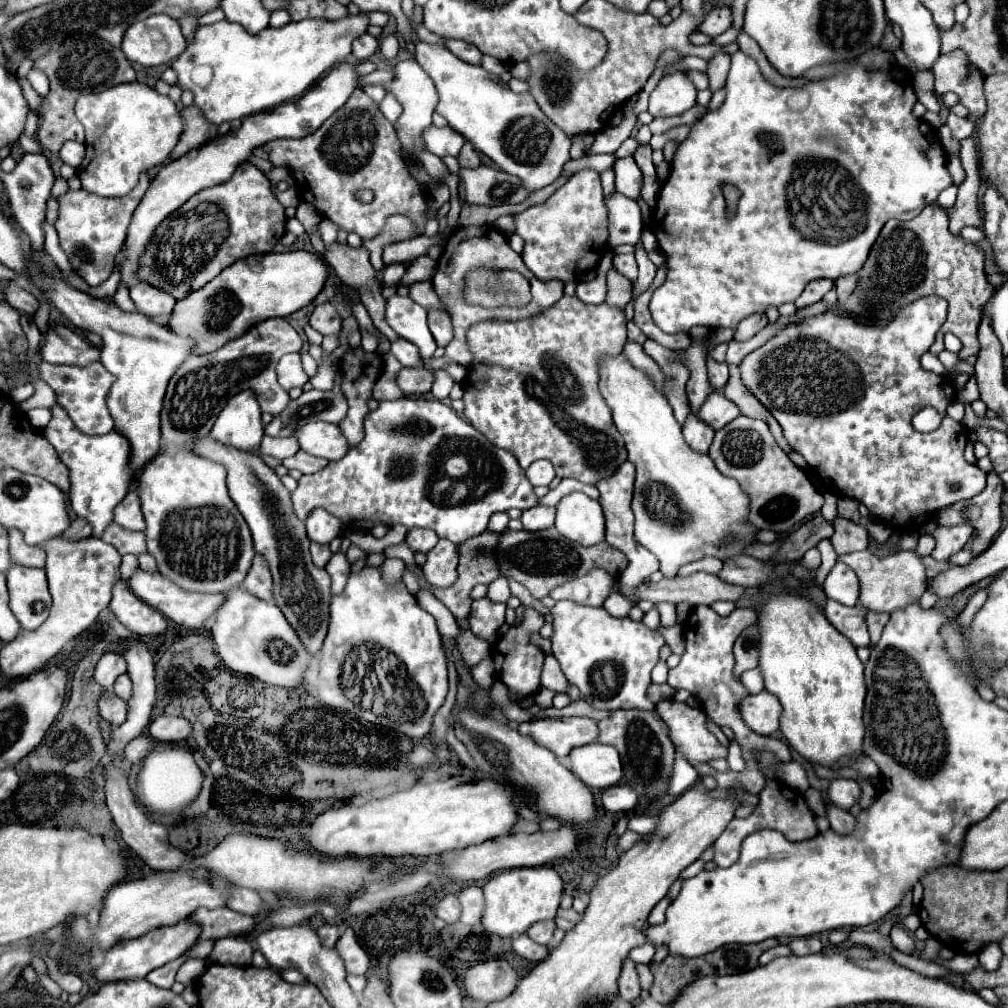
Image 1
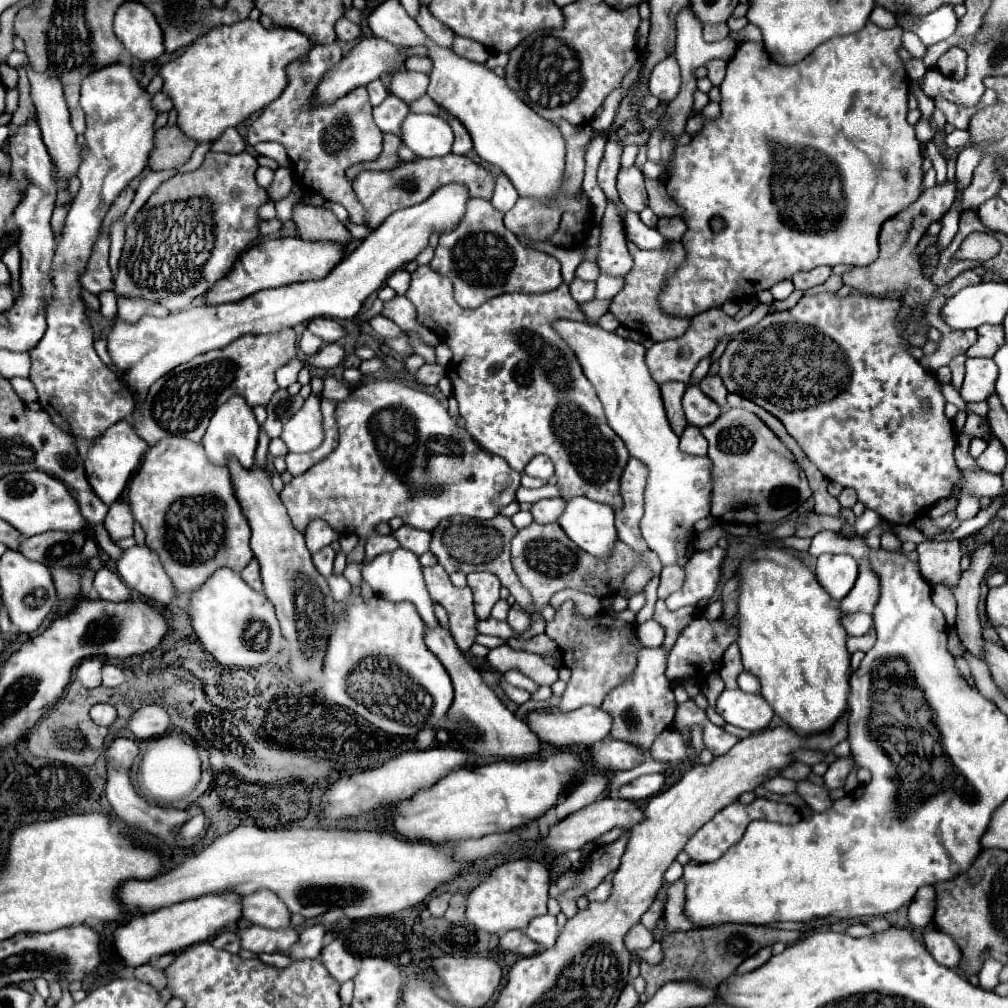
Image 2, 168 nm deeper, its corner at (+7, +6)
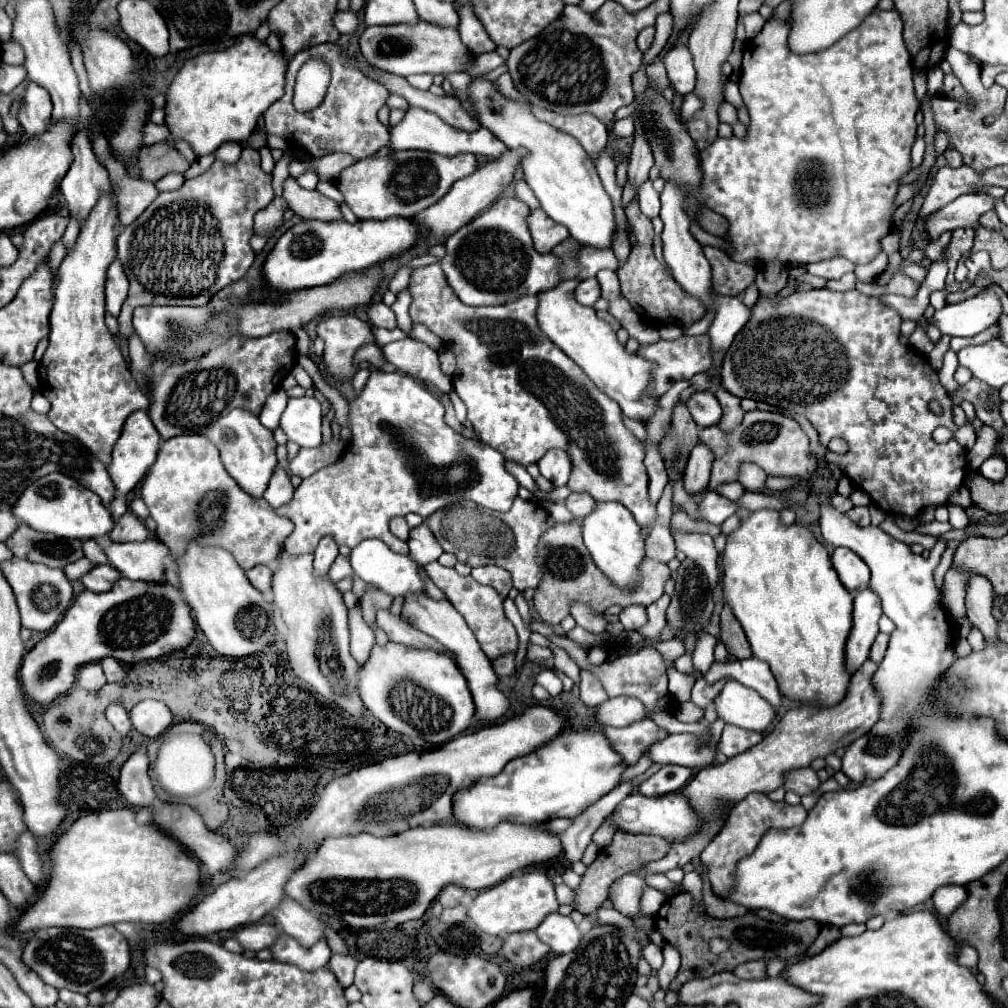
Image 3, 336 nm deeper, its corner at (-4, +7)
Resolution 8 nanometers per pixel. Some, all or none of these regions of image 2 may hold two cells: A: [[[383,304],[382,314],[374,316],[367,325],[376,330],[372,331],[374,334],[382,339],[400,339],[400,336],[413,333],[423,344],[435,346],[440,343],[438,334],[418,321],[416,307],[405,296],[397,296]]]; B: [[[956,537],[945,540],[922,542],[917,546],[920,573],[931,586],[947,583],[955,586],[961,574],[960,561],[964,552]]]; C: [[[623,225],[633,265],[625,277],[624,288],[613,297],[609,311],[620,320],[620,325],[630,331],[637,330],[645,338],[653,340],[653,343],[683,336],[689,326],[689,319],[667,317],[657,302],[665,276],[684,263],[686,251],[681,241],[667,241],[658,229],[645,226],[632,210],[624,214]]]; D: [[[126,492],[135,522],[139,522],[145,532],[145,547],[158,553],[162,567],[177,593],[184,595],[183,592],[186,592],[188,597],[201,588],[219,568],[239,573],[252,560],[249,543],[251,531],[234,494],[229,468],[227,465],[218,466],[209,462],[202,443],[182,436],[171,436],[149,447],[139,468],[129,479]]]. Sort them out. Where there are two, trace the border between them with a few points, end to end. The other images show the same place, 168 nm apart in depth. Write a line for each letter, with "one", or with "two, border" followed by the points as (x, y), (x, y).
A: two, border (381, 315), (391, 319), (406, 333)
B: one
C: two, border (627, 241), (630, 240), (642, 249), (662, 248), (666, 245), (667, 241)
D: one

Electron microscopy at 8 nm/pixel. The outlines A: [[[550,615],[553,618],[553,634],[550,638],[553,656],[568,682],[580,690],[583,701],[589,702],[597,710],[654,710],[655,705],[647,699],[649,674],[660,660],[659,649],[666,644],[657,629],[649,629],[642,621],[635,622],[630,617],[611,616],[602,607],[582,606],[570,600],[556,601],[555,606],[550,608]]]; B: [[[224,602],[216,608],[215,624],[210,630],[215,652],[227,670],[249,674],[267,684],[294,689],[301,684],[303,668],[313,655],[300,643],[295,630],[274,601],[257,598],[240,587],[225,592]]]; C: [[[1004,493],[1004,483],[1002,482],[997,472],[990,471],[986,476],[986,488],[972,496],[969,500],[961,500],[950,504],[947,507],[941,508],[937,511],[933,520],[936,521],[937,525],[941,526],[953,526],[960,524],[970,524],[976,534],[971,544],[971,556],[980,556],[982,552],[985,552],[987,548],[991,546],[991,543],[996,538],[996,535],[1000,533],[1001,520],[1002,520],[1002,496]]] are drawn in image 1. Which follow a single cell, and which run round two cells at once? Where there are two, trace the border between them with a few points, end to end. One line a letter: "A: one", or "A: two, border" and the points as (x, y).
A: one
B: one
C: one

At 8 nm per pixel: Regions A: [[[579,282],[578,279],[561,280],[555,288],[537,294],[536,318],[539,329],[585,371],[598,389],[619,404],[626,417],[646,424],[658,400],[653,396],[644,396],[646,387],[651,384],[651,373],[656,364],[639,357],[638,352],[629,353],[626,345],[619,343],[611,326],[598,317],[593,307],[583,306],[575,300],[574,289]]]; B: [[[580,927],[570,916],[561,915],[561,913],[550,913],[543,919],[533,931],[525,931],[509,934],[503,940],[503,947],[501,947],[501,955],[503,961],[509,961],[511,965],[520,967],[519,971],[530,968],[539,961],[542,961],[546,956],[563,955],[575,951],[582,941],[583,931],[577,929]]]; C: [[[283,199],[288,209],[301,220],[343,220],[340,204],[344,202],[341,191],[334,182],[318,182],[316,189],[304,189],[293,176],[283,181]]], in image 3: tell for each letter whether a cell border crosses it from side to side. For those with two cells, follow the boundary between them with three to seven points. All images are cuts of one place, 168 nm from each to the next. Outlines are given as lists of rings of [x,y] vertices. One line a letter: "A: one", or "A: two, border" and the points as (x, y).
A: one
B: two, border (534, 930), (536, 936), (548, 946), (551, 954)
C: two, border (315, 190), (332, 198), (339, 205)

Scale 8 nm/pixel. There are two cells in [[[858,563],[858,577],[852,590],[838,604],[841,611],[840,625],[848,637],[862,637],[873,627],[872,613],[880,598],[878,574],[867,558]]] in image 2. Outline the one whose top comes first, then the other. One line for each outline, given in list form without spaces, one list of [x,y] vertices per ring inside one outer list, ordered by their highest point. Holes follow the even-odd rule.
[[[867,558],[860,559],[857,563],[858,577],[856,583],[838,604],[839,609],[844,613],[864,612],[872,615],[880,598],[879,577]]]
[[[841,611],[840,625],[848,633],[848,637],[862,637],[873,627],[871,614],[864,612],[844,613]]]

